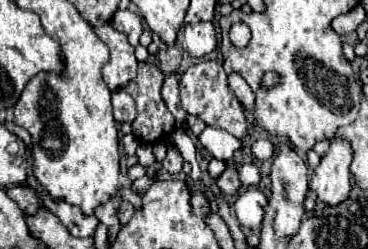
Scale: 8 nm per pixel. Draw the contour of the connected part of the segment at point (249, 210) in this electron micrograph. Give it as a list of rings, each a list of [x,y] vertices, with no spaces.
[[[248,189],[242,195],[236,197],[234,211],[242,227],[248,227],[252,231],[260,231],[262,219],[264,219],[264,207],[268,205],[268,197],[258,189]]]

